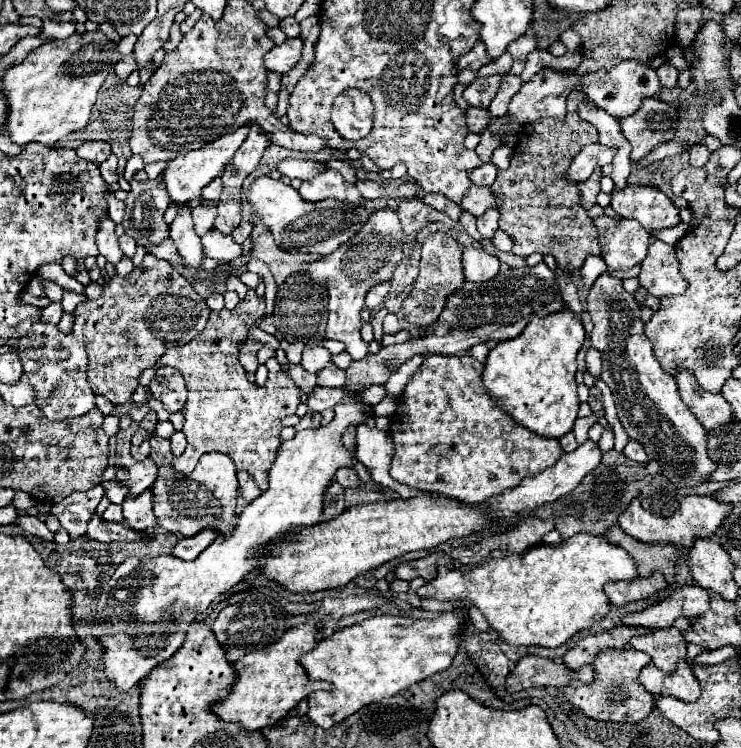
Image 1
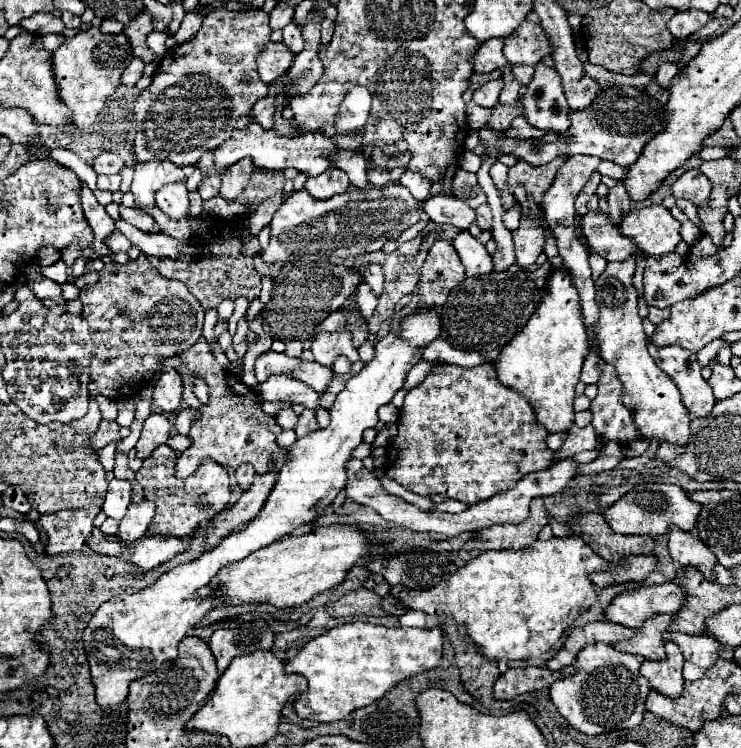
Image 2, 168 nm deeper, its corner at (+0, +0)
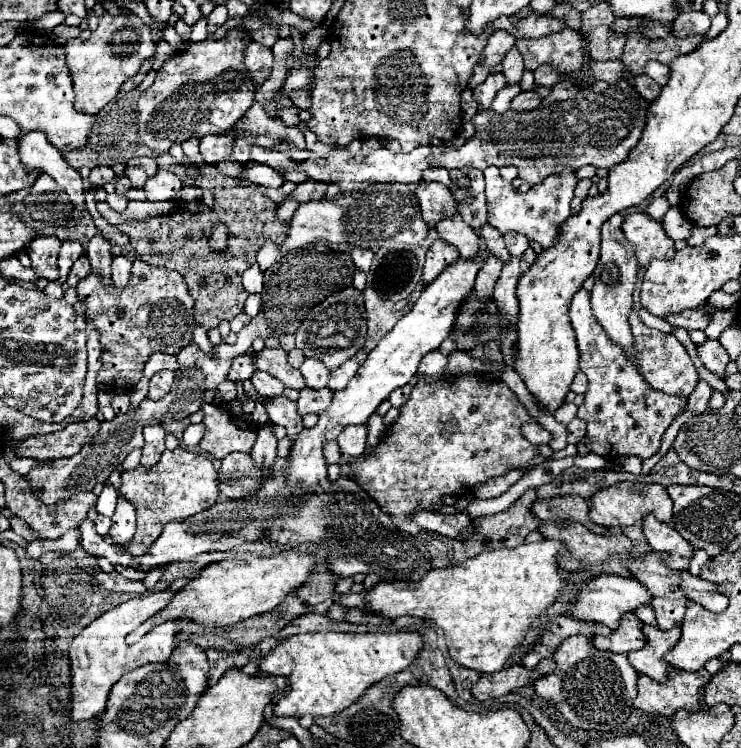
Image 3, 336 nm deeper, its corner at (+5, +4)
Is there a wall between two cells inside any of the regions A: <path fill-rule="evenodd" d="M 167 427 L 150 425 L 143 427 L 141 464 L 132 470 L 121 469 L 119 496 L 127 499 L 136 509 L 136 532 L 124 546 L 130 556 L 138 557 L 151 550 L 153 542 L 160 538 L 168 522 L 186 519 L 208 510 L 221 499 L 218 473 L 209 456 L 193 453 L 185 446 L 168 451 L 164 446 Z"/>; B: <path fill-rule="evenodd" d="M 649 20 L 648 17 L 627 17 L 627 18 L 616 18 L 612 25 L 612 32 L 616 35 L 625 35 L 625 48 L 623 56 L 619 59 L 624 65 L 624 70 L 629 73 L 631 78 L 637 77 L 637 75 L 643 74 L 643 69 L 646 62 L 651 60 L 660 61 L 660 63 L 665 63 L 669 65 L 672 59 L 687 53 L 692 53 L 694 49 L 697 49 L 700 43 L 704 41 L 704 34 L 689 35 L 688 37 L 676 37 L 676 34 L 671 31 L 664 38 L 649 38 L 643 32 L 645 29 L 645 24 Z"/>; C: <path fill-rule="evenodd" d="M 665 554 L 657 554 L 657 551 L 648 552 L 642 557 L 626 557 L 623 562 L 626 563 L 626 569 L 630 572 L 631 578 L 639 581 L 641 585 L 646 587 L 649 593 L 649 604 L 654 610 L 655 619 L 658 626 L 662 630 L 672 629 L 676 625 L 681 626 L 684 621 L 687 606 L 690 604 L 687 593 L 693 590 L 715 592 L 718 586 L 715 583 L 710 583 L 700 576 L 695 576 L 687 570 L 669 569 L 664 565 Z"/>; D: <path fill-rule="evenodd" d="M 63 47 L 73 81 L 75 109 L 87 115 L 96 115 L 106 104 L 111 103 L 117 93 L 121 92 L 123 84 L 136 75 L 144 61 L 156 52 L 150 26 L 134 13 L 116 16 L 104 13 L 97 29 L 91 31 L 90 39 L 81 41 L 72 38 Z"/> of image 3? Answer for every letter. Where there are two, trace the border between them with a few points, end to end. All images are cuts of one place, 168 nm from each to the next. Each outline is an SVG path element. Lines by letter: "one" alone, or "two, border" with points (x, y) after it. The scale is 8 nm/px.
A: two, border (167, 450), (161, 455), (159, 461), (149, 468), (140, 464)
B: one
C: one
D: one

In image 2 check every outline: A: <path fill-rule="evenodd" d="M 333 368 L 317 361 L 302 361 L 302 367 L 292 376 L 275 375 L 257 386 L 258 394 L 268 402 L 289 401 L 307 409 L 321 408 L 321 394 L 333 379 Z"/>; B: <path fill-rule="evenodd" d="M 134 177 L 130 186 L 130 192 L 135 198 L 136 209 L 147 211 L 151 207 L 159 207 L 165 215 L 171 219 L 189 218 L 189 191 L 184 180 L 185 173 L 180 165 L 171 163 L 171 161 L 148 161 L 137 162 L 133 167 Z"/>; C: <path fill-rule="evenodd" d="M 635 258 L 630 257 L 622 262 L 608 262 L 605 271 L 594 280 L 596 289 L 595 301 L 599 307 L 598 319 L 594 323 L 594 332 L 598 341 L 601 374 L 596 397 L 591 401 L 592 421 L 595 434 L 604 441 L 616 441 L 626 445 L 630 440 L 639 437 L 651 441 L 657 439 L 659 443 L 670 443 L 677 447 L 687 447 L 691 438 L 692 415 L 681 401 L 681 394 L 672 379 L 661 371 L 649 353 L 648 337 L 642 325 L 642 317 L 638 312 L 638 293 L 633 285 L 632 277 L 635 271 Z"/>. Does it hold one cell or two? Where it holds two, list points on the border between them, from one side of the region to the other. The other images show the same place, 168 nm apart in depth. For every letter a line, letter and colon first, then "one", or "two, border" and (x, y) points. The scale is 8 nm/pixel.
A: two, border (291, 377), (304, 382), (320, 394)
B: two, border (183, 181), (165, 184), (155, 194), (156, 204)
C: two, border (600, 360), (613, 367), (621, 383), (619, 398), (631, 412), (632, 422), (639, 436)

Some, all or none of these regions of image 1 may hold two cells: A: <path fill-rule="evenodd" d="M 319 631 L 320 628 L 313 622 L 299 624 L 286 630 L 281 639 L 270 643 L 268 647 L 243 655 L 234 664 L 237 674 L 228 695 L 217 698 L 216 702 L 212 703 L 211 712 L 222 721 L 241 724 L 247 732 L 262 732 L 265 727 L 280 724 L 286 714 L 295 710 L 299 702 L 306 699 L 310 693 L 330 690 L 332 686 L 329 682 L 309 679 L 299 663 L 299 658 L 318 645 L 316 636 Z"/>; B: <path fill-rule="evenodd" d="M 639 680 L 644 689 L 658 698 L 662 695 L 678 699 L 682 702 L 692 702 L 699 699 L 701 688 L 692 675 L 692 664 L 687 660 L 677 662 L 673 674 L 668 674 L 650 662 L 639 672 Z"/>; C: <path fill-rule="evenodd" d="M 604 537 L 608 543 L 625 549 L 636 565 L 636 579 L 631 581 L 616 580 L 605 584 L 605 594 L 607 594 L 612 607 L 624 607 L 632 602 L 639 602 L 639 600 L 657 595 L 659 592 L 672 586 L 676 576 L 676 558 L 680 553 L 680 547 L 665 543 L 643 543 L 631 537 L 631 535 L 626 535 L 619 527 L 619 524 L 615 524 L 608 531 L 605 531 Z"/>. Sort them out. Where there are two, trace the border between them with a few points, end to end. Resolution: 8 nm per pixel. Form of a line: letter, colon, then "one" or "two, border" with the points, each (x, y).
A: one
B: one
C: two, border (637, 576), (648, 576), (656, 569), (663, 576), (669, 587)

